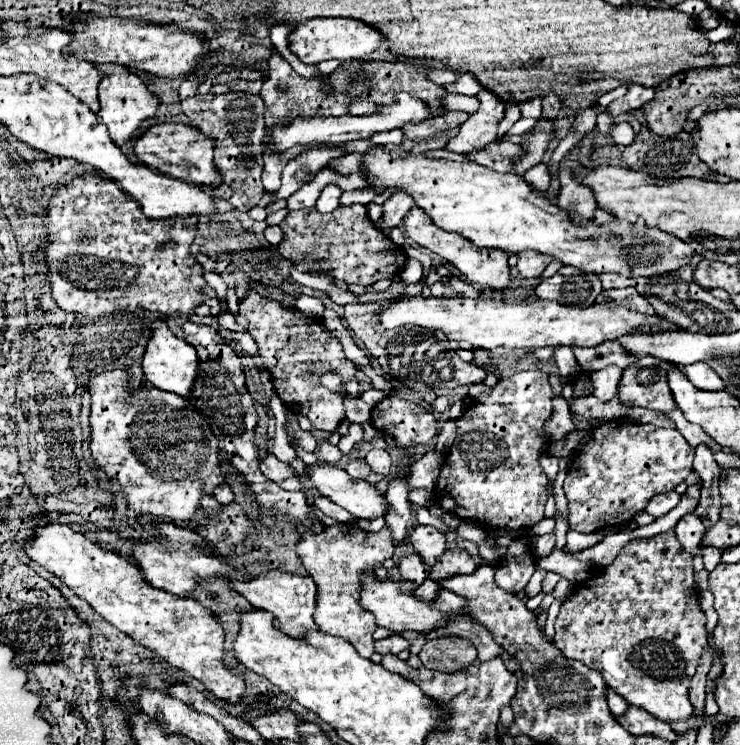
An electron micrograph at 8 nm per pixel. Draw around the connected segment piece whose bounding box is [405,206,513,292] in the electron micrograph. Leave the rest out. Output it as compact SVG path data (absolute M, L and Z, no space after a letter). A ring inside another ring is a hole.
M413 206L409 210L409 214L405 216L405 232L415 244L425 246L427 250L431 250L431 252L439 254L441 258L445 258L447 262L451 262L465 276L465 280L469 284L477 284L479 288L489 288L489 290L499 290L499 292L511 288L513 282L511 282L511 274L509 274L509 264L507 264L509 254L505 250L479 248L471 240L465 240L461 234L437 228L433 224L433 220L419 206Z

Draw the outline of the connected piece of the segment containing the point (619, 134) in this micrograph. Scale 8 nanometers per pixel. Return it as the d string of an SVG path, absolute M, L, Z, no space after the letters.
M621 122L621 124L611 126L611 132L609 134L615 140L615 144L631 144L635 140L635 132L633 132L631 124L627 124L627 122Z

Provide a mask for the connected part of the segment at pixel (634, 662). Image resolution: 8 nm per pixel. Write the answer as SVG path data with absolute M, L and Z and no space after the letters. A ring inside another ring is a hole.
M675 532L631 540L607 568L595 572L567 596L555 620L553 642L567 658L577 658L589 668L599 670L609 688L655 718L667 724L695 718L695 708L687 692L707 650L707 632L693 582L693 556L677 544Z

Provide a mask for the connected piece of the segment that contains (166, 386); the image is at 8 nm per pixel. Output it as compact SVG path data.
M155 320L151 328L153 328L153 336L151 336L145 356L143 356L145 380L159 390L175 392L183 398L189 398L197 372L199 372L199 364L201 364L197 360L197 350L191 344L187 344L183 338L177 338L163 320Z

